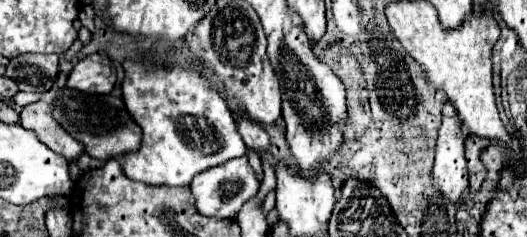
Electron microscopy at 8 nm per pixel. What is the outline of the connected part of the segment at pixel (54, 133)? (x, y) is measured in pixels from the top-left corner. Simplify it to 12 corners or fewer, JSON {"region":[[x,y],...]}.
{"region":[[46,102],[28,104],[20,124],[68,162],[84,154]]}

